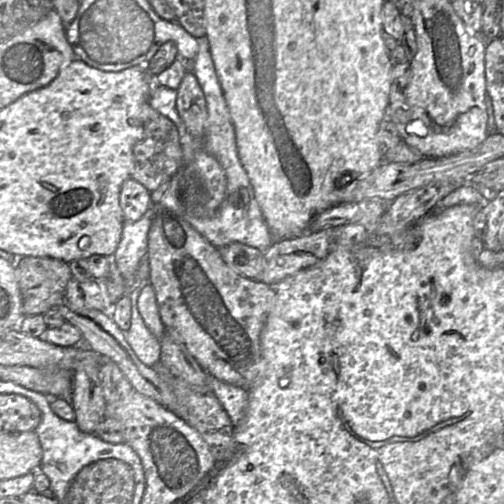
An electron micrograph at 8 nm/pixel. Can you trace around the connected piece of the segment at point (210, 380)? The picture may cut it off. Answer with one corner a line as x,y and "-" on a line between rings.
207,375
206,381
230,417
233,427
237,426
247,410
248,392
241,387
220,381
211,375

